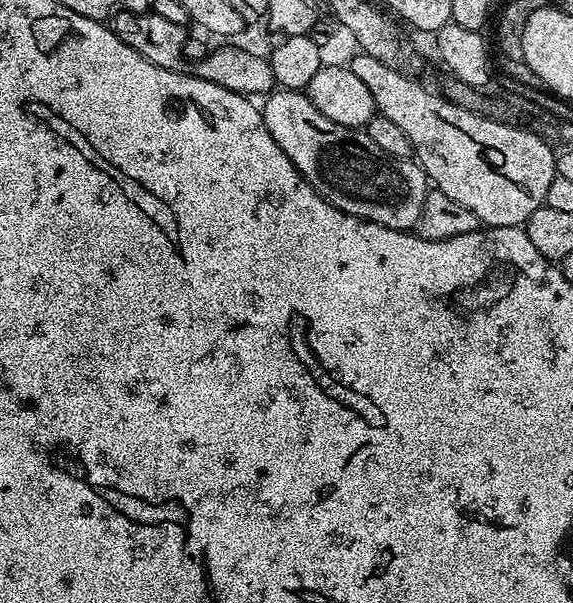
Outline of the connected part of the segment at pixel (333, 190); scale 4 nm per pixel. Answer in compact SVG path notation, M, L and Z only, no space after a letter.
M278 88L268 94L264 101L261 118L265 121L267 131L271 131L271 139L275 139L279 147L283 147L283 155L291 159L294 167L305 176L305 182L312 185L324 201L339 207L339 211L347 215L355 215L359 219L379 223L383 227L406 231L416 230L417 220L423 211L425 196L431 188L429 178L416 160L398 159L387 155L387 151L379 151L379 146L361 129L331 123L331 119L327 119L327 115L322 115L315 107L315 103L311 103L304 92Z

